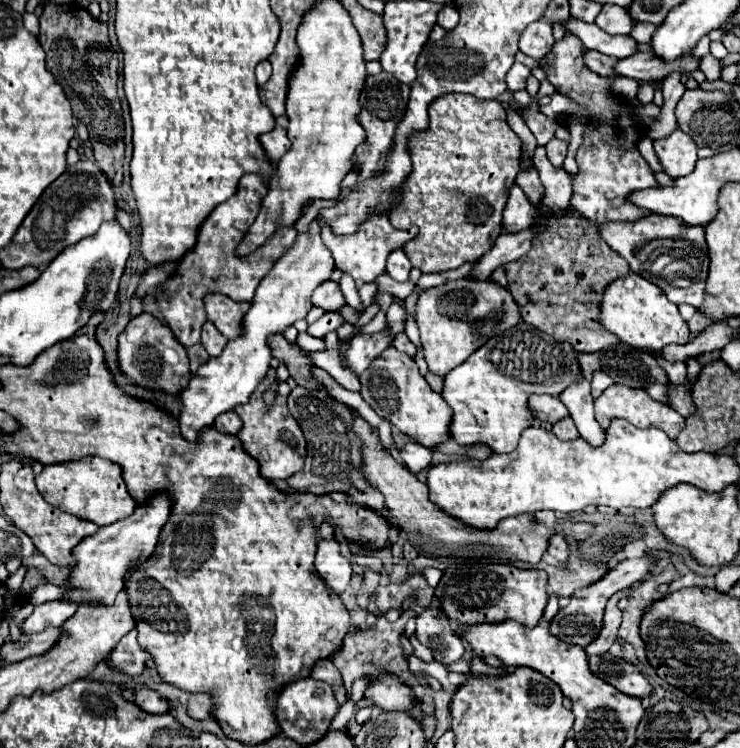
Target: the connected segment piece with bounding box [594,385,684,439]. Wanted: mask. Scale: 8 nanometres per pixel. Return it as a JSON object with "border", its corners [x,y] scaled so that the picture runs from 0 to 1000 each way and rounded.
{"border":[[[827,515],[827,517],[822,517],[822,520],[808,531],[808,536],[803,536],[803,547],[805,547],[805,563],[808,563],[811,571],[816,571],[816,574],[824,571],[824,563],[827,563],[827,560],[841,557],[841,560],[851,563],[857,571],[865,571],[865,574],[889,571],[889,574],[895,574],[905,587],[914,587],[916,579],[919,579],[922,571],[924,571],[924,557],[916,555],[908,544],[884,536],[884,533],[881,533],[873,523],[868,523],[868,520],[851,520],[851,517],[846,517],[846,515]]]}

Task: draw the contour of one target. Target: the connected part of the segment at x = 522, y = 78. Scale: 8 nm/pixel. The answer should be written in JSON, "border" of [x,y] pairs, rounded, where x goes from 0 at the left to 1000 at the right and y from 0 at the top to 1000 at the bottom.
{"border":[[[695,84],[695,90],[686,95],[684,100],[684,114],[686,119],[695,124],[695,122],[703,122],[703,119],[711,119],[711,106],[716,103],[716,92],[705,84]]]}

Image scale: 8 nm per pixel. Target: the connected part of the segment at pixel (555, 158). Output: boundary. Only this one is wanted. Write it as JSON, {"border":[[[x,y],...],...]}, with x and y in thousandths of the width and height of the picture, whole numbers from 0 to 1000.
{"border":[[[746,186],[741,194],[738,194],[738,202],[741,202],[741,213],[749,223],[759,223],[762,213],[765,213],[765,202],[768,202],[768,191],[765,189],[757,189],[757,186]]]}

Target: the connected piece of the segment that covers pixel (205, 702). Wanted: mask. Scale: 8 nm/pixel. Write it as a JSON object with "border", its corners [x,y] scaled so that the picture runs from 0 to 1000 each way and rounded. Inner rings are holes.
{"border":[[[268,926],[268,929],[259,929],[254,934],[254,948],[251,953],[259,959],[259,961],[278,961],[284,959],[284,951],[286,951],[286,934],[284,929],[276,929],[276,926]]]}

